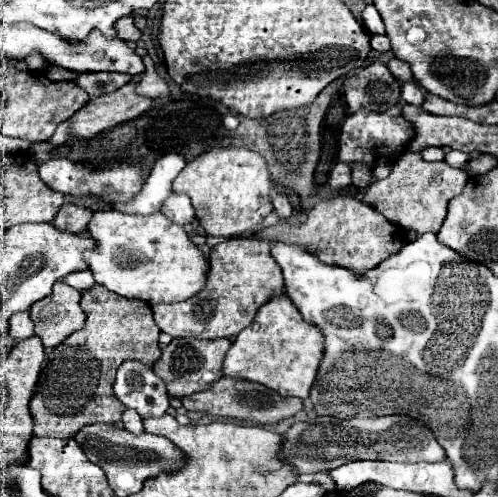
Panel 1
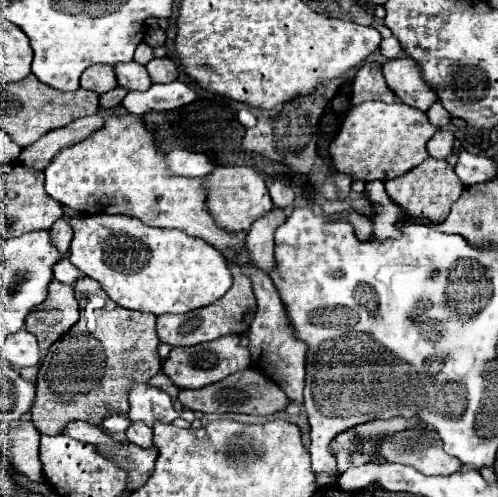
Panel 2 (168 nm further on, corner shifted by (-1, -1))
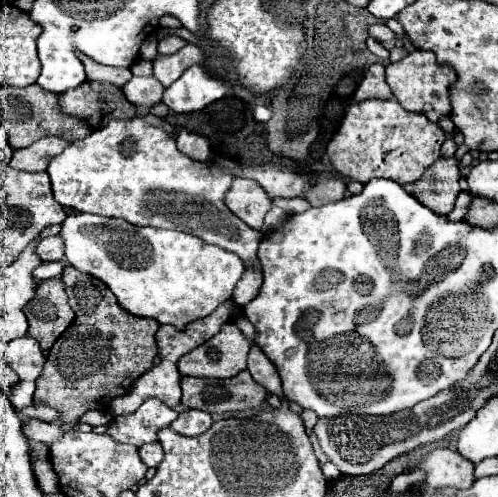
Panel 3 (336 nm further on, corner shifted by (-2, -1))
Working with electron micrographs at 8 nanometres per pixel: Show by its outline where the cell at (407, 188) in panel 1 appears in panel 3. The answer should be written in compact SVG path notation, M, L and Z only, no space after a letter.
M438 158L420 180L404 184L418 202L432 208L438 214L450 214L460 194L460 160Z

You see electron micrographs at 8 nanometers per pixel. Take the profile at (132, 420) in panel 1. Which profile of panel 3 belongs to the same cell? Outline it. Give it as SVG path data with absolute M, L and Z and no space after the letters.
M158 442L148 444L148 446L142 446L138 452L140 452L142 462L144 462L148 468L158 468L158 464L162 462L162 446L160 446Z

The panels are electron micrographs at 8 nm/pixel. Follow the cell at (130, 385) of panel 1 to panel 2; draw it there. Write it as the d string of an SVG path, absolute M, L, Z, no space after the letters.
M133 382L129 388L129 404L131 410L127 418L131 422L145 422L147 426L153 426L155 422L173 422L175 418L183 416L175 412L171 396L157 388L151 386L149 382Z

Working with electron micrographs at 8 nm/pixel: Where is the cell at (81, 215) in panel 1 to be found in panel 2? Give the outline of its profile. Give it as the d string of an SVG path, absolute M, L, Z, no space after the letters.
M59 218L51 226L49 234L51 234L51 240L55 242L55 246L59 246L59 250L63 250L63 254L67 254L69 246L71 246L71 240L73 240L73 228L71 228L69 220L67 218Z

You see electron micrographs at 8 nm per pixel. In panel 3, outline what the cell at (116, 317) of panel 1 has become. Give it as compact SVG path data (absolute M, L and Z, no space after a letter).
M70 264L64 266L60 280L66 286L66 294L68 294L72 310L76 312L76 318L66 328L66 332L56 340L56 344L50 348L50 354L44 364L44 374L36 380L34 400L52 404L52 408L62 412L62 422L74 426L80 420L80 416L88 410L106 412L112 398L128 394L128 390L140 378L140 374L144 374L146 370L152 368L152 362L158 354L154 334L160 324L156 320L140 318L140 316L126 312L122 306L118 306L116 296L108 290L108 286L104 282L100 282L98 278L94 278L86 272L80 272L78 268L74 268Z

